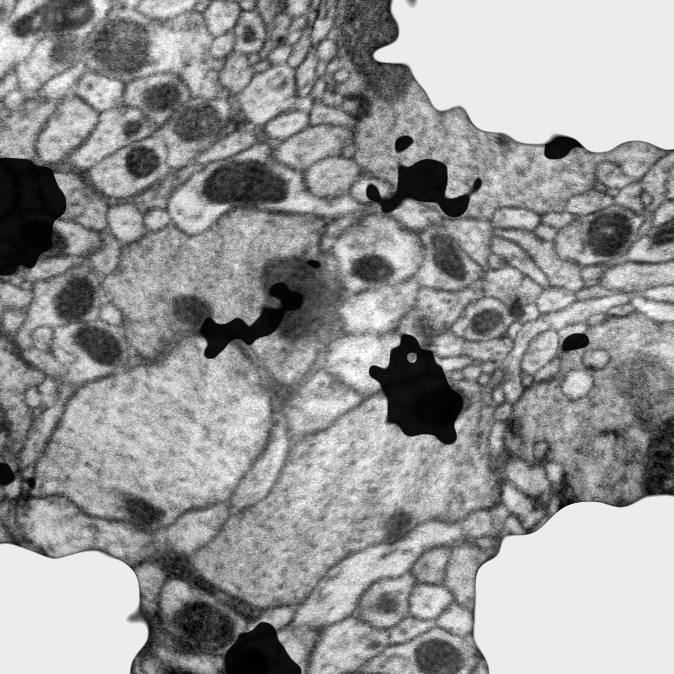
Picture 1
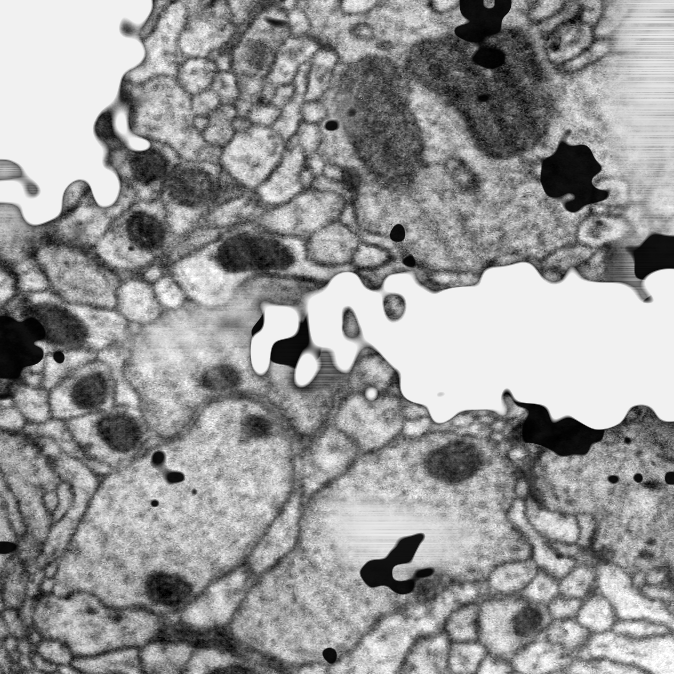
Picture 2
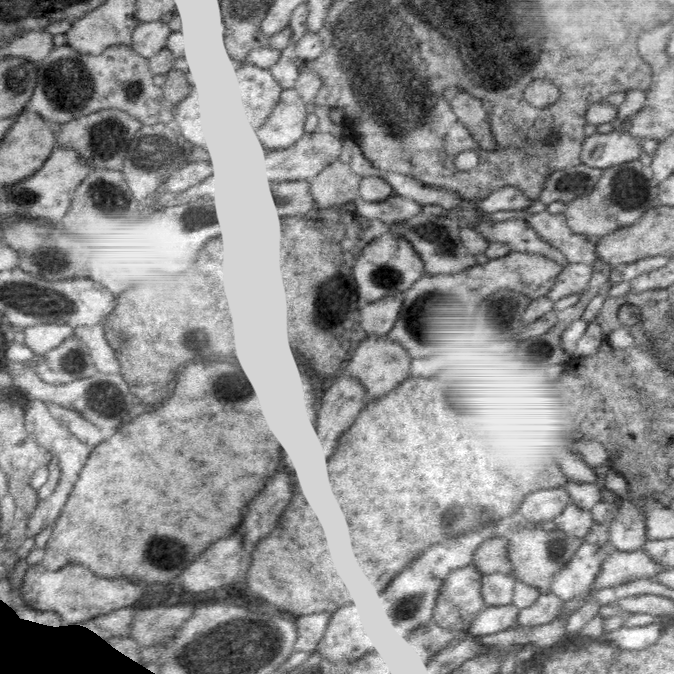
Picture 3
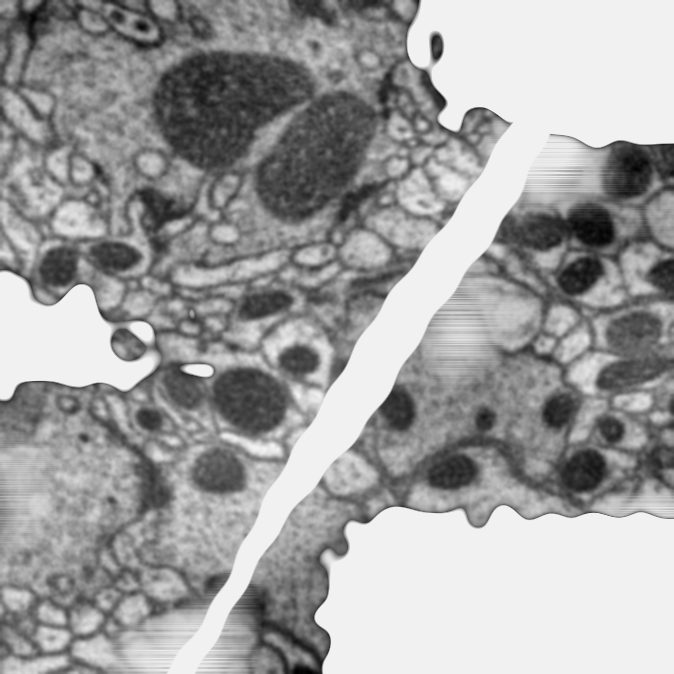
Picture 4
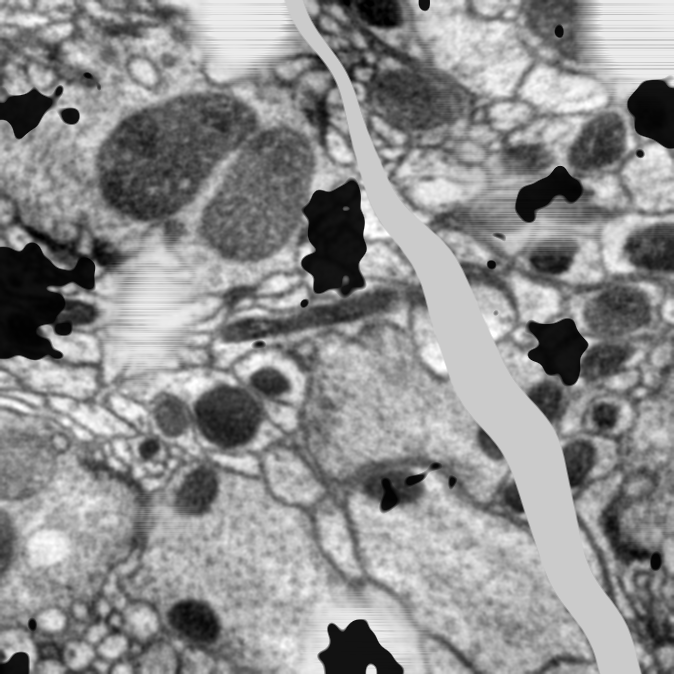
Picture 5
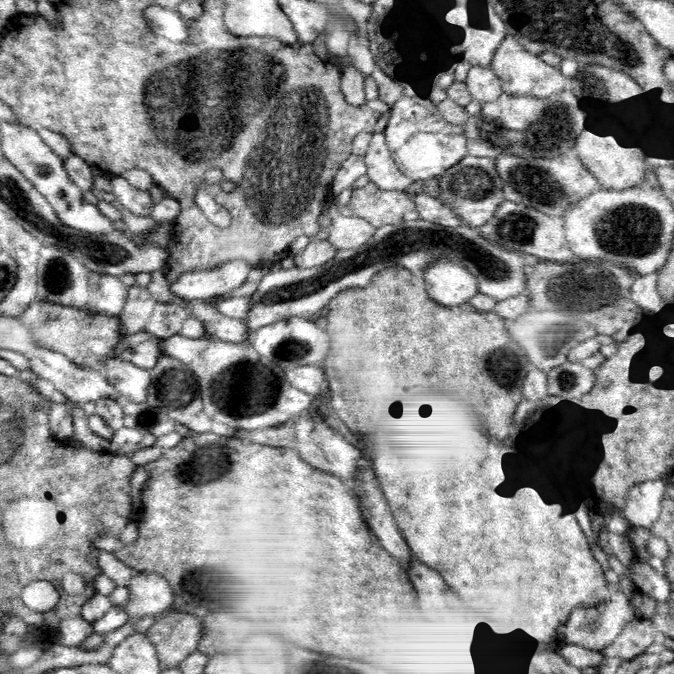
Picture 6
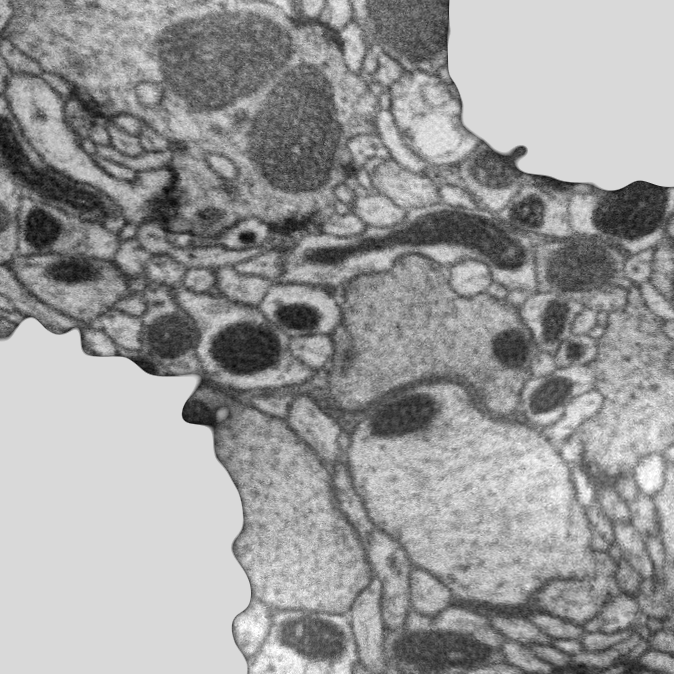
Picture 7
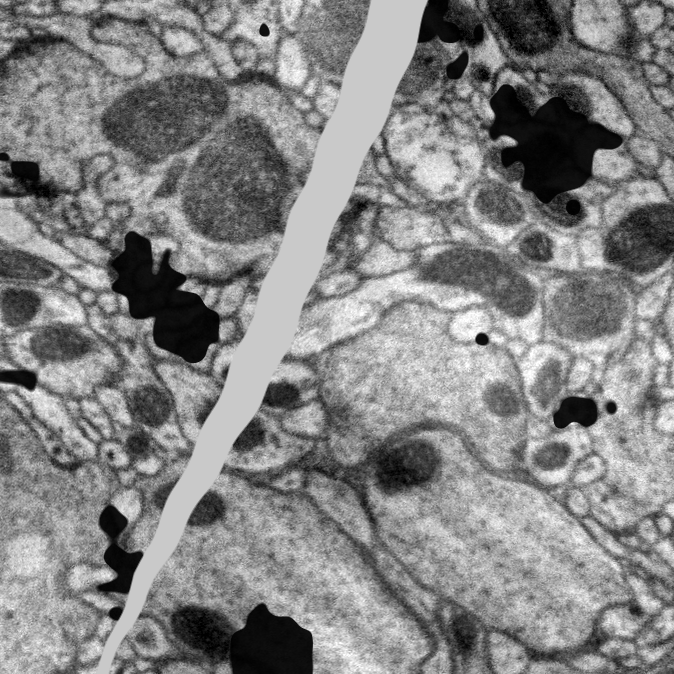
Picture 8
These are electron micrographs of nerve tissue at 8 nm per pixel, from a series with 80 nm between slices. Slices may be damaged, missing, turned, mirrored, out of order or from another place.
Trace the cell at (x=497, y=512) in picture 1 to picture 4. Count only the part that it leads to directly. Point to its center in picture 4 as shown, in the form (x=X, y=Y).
(x=167, y=586)

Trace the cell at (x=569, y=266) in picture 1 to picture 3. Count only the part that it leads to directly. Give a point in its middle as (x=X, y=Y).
(x=553, y=229)

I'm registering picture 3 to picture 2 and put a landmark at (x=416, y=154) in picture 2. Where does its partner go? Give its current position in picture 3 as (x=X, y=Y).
(x=417, y=87)

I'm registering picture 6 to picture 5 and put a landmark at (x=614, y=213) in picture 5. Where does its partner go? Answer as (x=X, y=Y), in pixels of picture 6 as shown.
(x=574, y=193)

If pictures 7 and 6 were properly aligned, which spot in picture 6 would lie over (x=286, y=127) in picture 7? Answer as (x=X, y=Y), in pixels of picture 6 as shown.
(x=278, y=161)

